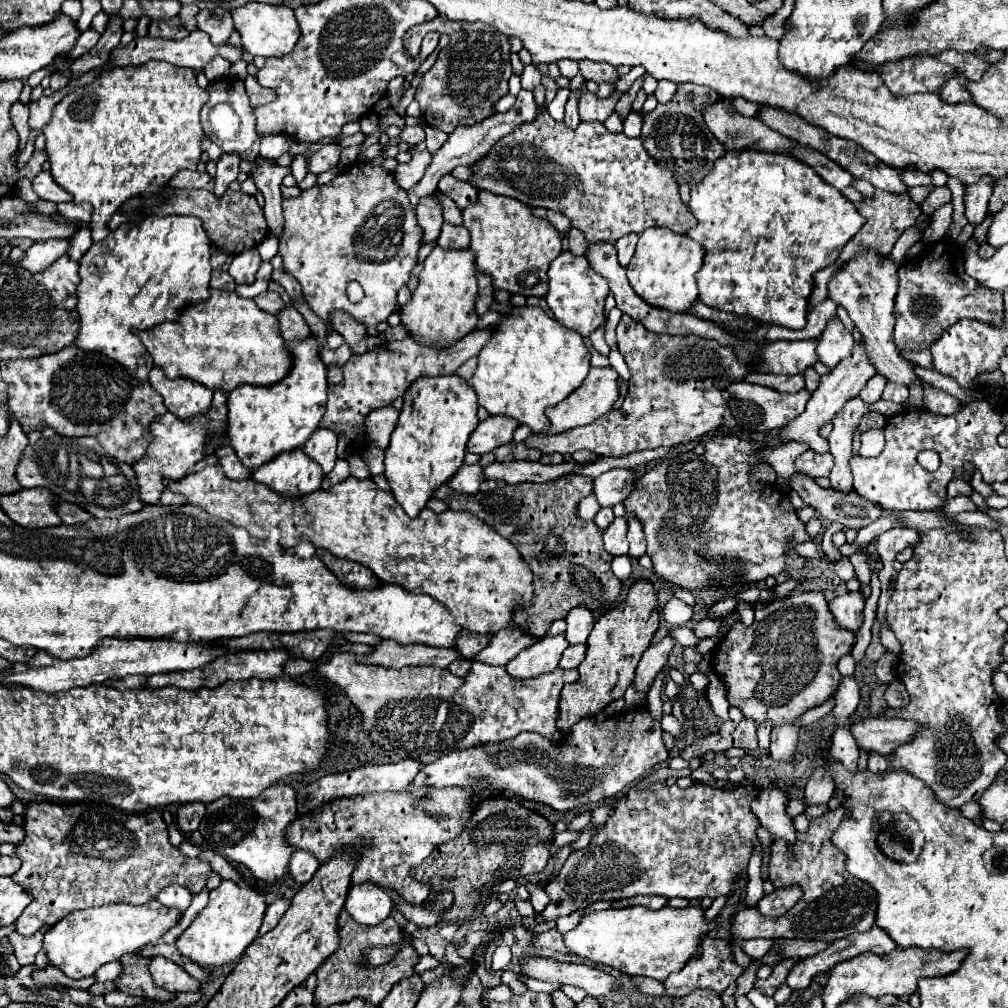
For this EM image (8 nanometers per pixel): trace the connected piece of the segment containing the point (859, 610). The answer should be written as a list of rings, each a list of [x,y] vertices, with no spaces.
[[[847,592],[843,596],[837,596],[835,600],[831,600],[829,608],[831,608],[835,620],[851,632],[857,632],[859,626],[863,624],[865,598],[861,592]]]

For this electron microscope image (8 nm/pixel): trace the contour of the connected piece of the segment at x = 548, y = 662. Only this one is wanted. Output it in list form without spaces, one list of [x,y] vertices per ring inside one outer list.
[[[565,634],[539,638],[533,646],[521,650],[505,668],[515,678],[535,678],[539,674],[553,672],[567,646],[569,642]]]

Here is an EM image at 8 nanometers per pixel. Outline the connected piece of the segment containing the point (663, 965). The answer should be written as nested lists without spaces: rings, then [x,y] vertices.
[[[629,906],[589,912],[581,924],[563,938],[565,946],[581,958],[617,968],[627,976],[647,976],[665,982],[671,972],[679,972],[691,958],[701,956],[701,940],[717,926],[717,920],[705,918],[705,908],[701,906],[687,906],[683,910],[673,910],[669,906],[661,910]]]

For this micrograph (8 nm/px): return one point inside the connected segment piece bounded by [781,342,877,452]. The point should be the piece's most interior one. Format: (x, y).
(847, 379)

